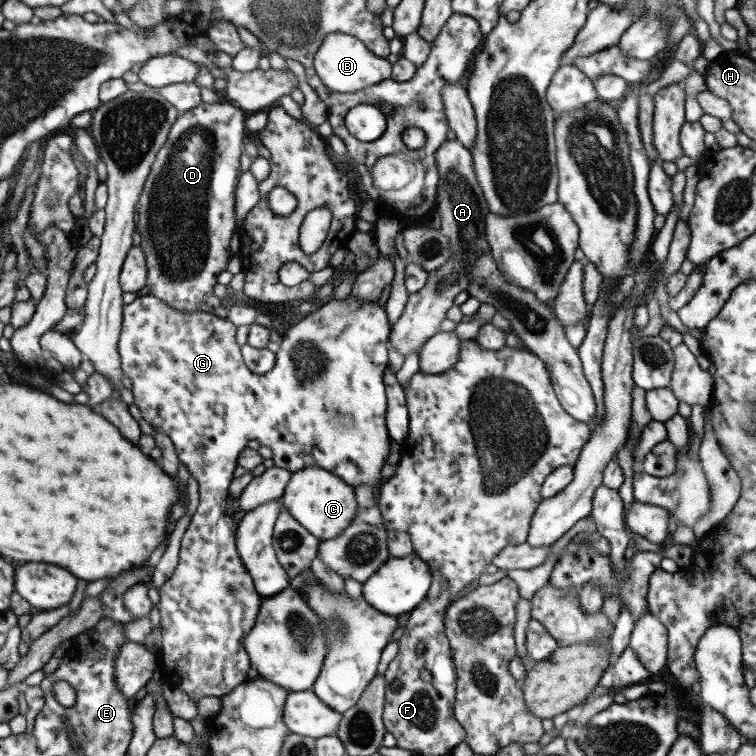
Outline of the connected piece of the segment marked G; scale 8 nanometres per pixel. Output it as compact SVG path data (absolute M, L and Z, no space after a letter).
M140 293L131 303L123 305L121 332L117 341L121 372L131 380L130 390L134 397L134 404L140 410L140 415L152 428L159 429L167 438L171 439L178 462L185 466L185 469L197 481L199 487L199 505L195 508L193 516L187 519L189 522L183 524L184 534L180 539L177 565L175 565L175 569L173 569L169 578L157 588L159 590L157 612L161 619L161 647L159 648L160 653L156 654L156 666L161 672L161 682L183 690L195 705L197 700L203 698L203 696L222 697L233 690L235 686L246 680L247 670L251 667L244 649L243 638L245 638L249 629L254 626L261 605L261 596L254 589L251 575L243 567L243 561L241 561L235 547L235 528L238 524L235 524L232 518L225 514L227 497L229 496L228 487L233 480L232 471L237 465L238 454L246 447L245 444L249 440L257 440L260 445L267 446L271 450L273 464L291 473L307 469L307 466L317 466L319 469L330 471L331 474L338 476L348 486L369 486L375 493L384 480L381 478L381 468L385 466L385 458L389 454L389 442L392 441L387 435L384 422L386 396L382 380L383 371L387 367L388 334L390 332L384 307L379 306L377 302L363 302L363 300L357 300L350 295L342 300L332 298L314 312L304 314L300 321L285 331L279 349L274 354L275 361L272 369L259 375L250 374L245 366L240 354L240 347L235 341L235 328L236 326L229 320L215 316L213 313L200 310L183 313L183 311L172 309L167 303L160 301L153 295Z

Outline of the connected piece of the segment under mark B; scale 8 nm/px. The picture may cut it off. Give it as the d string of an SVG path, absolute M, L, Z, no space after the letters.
M327 34L315 52L312 66L321 83L339 97L348 97L359 89L390 84L391 81L391 64L385 56L372 54L357 38L349 34Z

